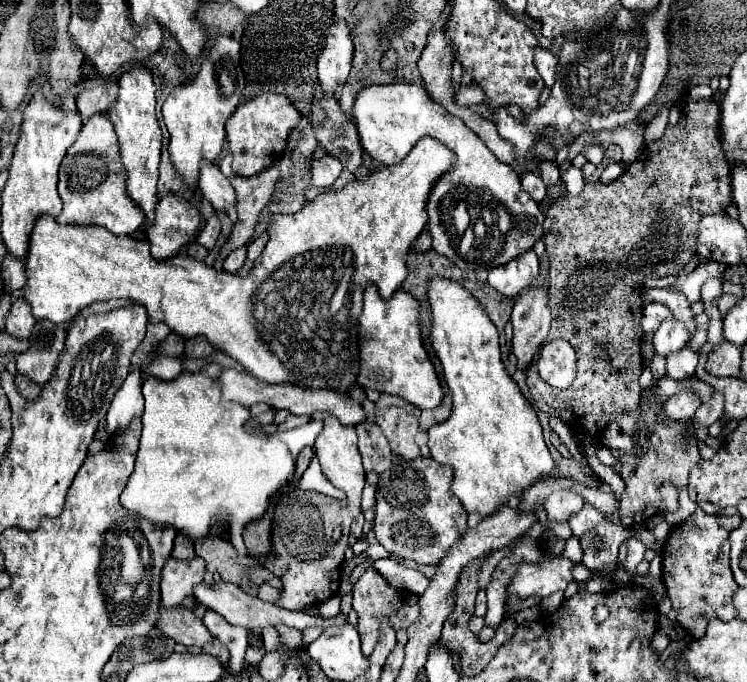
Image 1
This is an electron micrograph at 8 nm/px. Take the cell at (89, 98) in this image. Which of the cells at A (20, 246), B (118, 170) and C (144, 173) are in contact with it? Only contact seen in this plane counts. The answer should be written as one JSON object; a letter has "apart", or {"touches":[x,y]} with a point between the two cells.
{"A":{"touches":[80,114]},"B":{"touches":[94,113]},"C":{"touches":[116,97]}}

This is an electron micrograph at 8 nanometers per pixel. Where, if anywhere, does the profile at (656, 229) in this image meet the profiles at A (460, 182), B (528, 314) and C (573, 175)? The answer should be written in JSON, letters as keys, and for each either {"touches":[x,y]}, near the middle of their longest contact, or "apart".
{"A":{"touches":[542,225]},"B":{"touches":[550,310]},"C":{"touches":[576,194]}}

